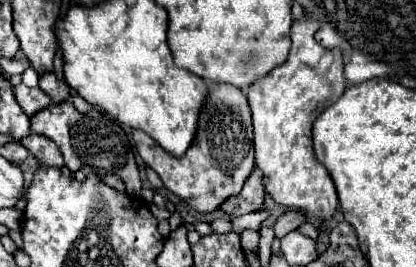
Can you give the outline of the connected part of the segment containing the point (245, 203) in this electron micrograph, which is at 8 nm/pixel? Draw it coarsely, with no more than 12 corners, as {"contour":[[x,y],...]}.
{"contour":[[253,170],[241,194],[219,208],[237,218],[261,208],[263,174]]}

